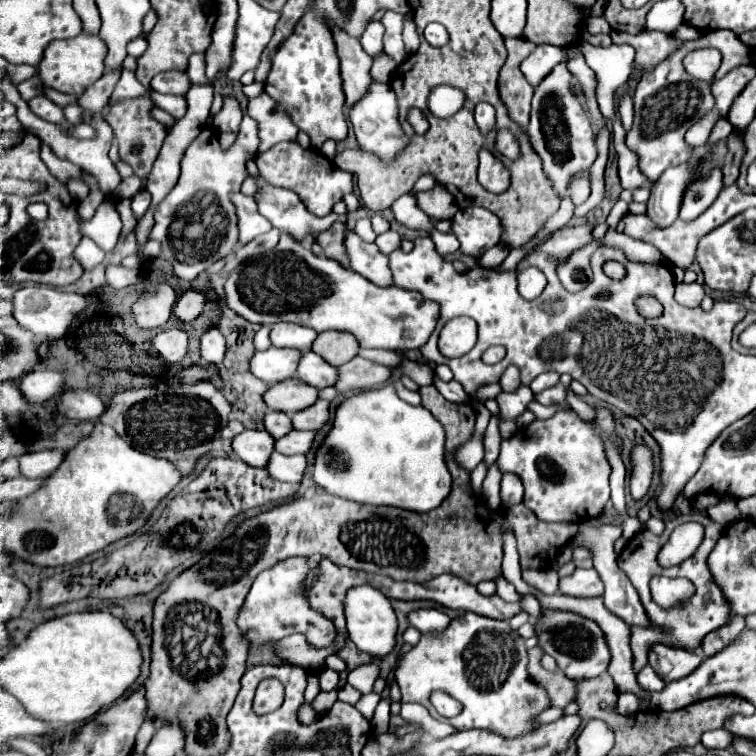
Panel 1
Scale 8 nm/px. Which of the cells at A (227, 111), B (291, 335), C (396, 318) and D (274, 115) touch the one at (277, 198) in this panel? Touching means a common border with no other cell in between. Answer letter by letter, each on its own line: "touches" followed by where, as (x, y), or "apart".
A: apart
B: apart
C: touches (293, 237)
D: apart

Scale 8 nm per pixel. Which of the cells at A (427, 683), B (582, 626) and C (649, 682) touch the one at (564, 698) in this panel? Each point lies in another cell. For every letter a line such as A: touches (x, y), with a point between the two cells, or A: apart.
A: touches (536, 680)
B: touches (567, 675)
C: apart

